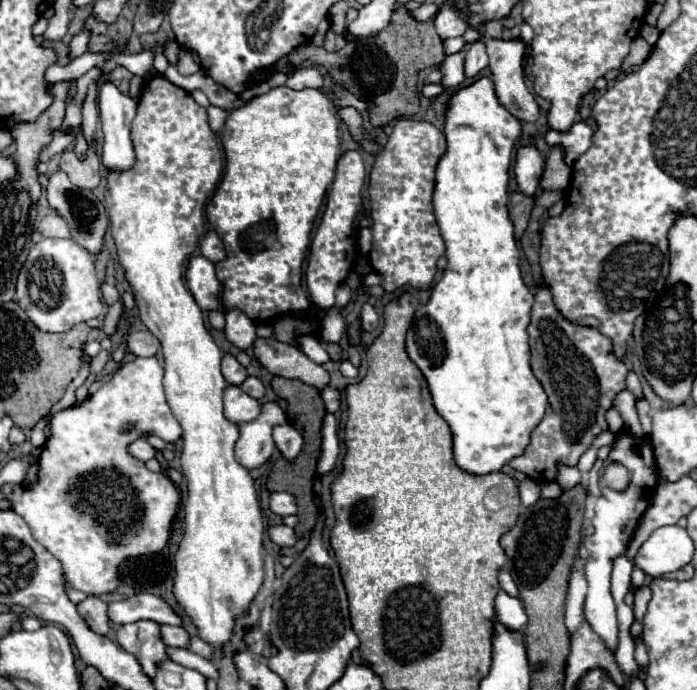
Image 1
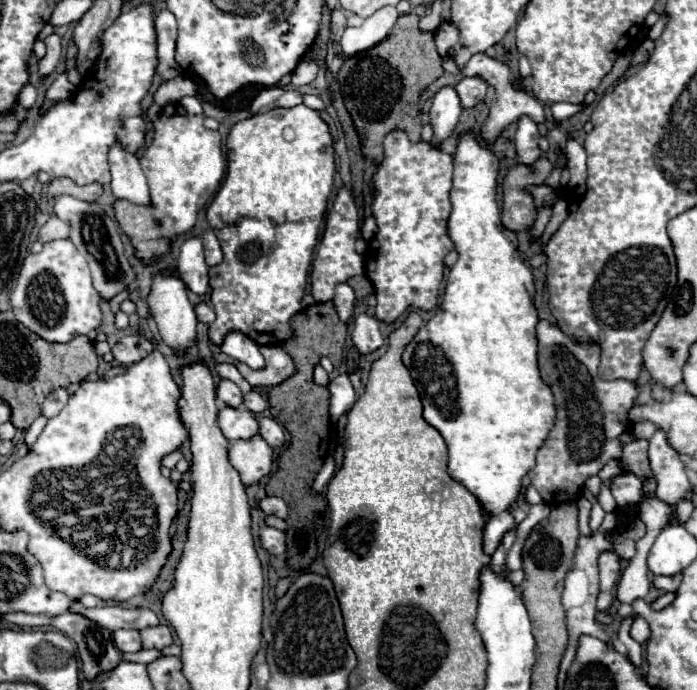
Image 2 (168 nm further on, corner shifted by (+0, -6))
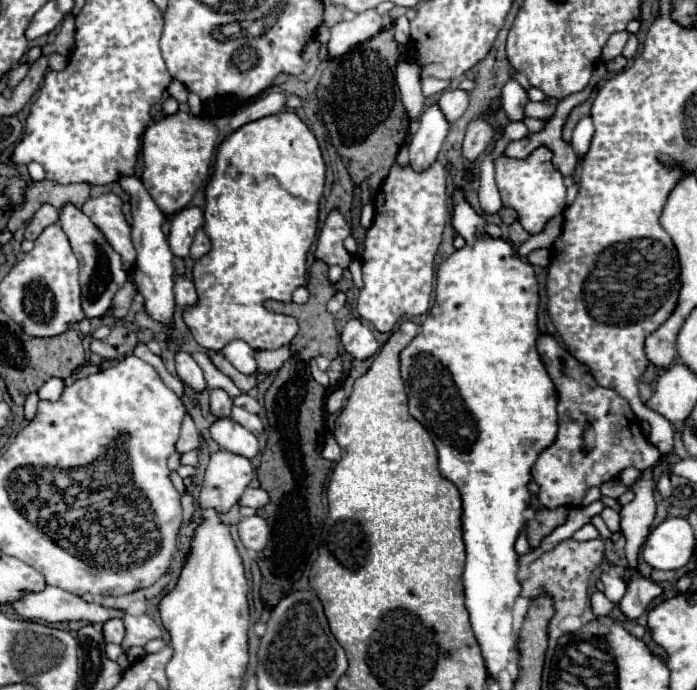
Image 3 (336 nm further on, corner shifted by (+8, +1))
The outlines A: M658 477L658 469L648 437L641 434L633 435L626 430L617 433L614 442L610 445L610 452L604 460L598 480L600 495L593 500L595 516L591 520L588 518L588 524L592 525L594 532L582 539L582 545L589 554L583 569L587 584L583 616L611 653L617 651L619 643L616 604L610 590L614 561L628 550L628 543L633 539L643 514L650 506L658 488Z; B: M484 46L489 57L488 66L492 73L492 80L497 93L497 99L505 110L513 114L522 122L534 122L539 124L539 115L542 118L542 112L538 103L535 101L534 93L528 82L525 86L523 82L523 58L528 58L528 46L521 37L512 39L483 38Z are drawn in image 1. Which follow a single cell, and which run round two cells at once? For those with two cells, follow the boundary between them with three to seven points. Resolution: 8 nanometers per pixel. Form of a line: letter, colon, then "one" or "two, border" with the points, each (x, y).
A: one
B: one

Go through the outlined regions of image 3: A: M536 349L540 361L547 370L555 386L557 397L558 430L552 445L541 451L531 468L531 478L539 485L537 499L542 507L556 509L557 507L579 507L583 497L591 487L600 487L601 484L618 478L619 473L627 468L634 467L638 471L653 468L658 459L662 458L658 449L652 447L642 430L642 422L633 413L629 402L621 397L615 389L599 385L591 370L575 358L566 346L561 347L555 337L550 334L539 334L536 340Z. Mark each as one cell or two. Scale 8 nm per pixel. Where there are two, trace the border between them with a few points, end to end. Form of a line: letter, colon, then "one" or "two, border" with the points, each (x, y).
A: one

